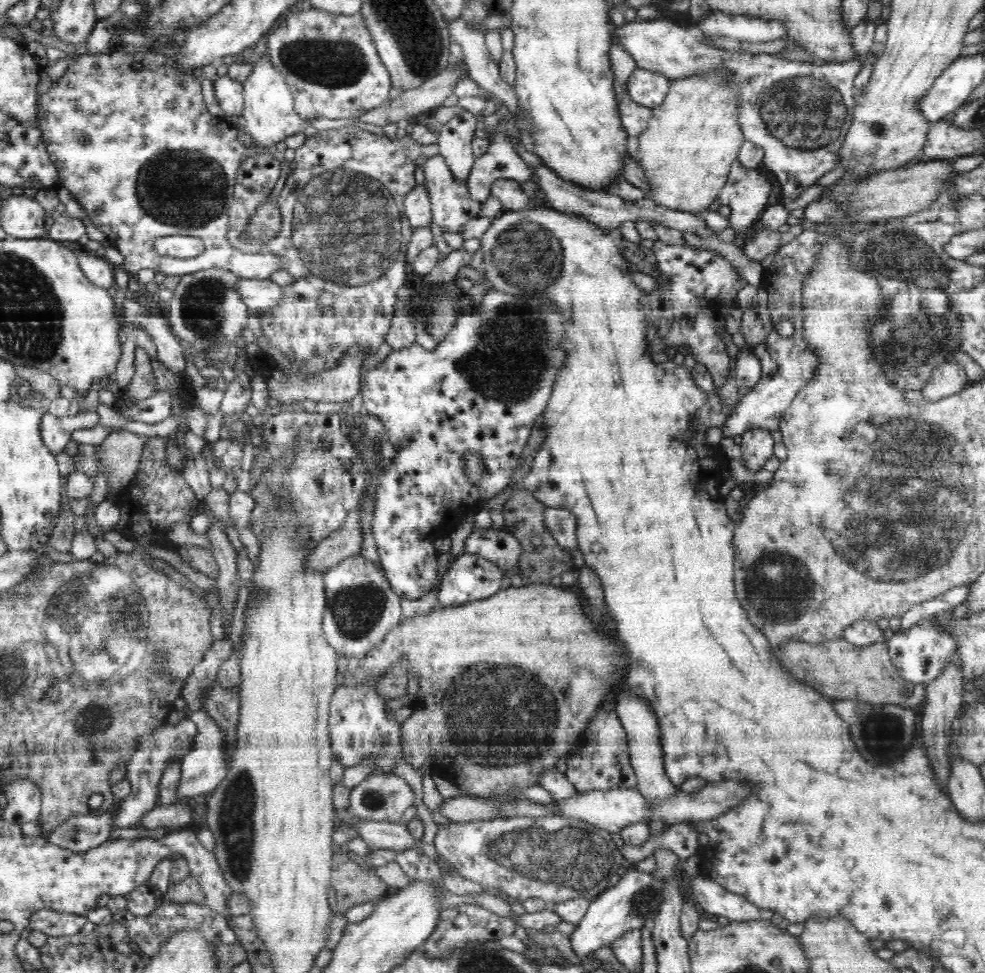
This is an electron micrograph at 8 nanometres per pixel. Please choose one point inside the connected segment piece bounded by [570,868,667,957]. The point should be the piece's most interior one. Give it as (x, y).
(635, 902)

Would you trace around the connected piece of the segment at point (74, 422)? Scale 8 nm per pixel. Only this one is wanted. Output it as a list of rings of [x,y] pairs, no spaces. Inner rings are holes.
[[[46,412],[39,429],[43,442],[54,455],[62,453],[75,430],[92,429],[100,424],[98,416],[96,412],[80,412],[58,417]]]

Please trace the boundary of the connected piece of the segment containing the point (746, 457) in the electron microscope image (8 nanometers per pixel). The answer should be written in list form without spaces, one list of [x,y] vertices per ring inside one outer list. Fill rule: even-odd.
[[[749,428],[742,435],[741,450],[742,460],[746,469],[759,472],[765,468],[766,462],[773,458],[774,440],[772,432],[765,428]]]

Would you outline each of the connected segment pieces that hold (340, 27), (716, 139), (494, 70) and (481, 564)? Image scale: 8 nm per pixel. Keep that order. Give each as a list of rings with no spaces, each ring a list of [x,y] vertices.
[[[304,5],[269,34],[266,55],[290,88],[295,111],[303,119],[360,118],[388,99],[391,75],[361,19],[362,13],[335,16]]]
[[[718,67],[671,80],[664,102],[652,109],[653,115],[647,129],[638,135],[639,165],[650,185],[650,194],[644,194],[645,199],[670,210],[686,212],[708,211],[710,204],[718,200],[731,164],[736,162],[745,139],[740,125],[740,87],[734,79],[734,74],[736,71],[730,67]]]
[[[456,18],[456,20],[447,20],[448,31],[450,31],[450,38],[453,42],[456,42],[462,46],[463,58],[465,60],[466,69],[468,72],[468,78],[474,80],[481,88],[492,92],[494,97],[499,99],[500,103],[510,111],[510,115],[517,111],[517,96],[514,86],[511,87],[504,82],[500,71],[498,70],[499,64],[496,64],[492,59],[492,54],[488,51],[486,41],[484,41],[484,33],[472,29],[468,23],[462,18]]]
[[[463,552],[442,575],[437,606],[448,610],[492,597],[502,588],[502,577],[503,571],[494,562]]]

